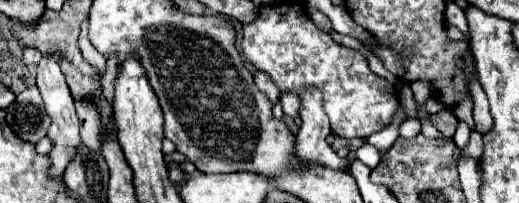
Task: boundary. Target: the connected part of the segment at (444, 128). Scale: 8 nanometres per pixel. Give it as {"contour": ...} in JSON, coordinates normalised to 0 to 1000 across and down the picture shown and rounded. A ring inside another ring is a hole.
{"contour":[[[861,537],[830,567],[830,596],[834,596],[834,616],[846,635],[846,655],[854,675],[873,675],[873,655],[881,635],[881,606],[884,606],[881,576],[869,547],[861,547]]]}

